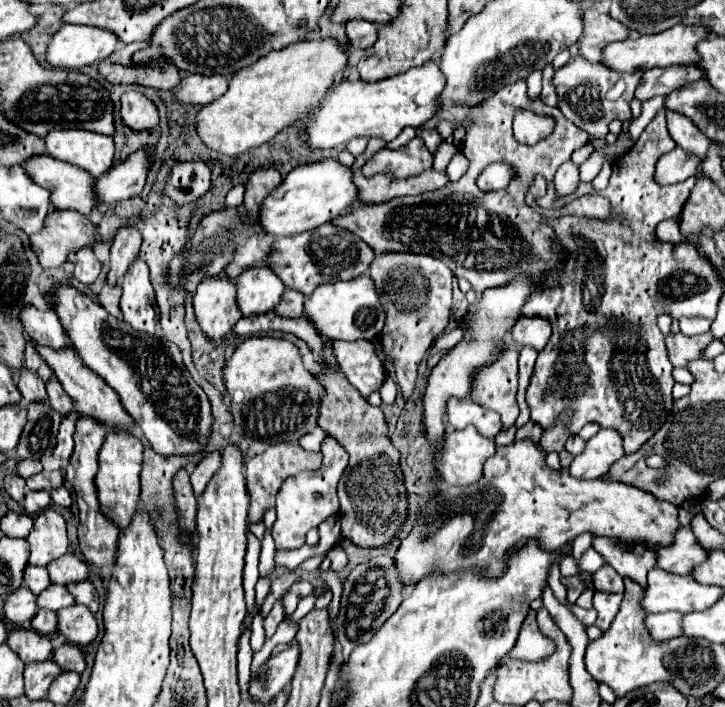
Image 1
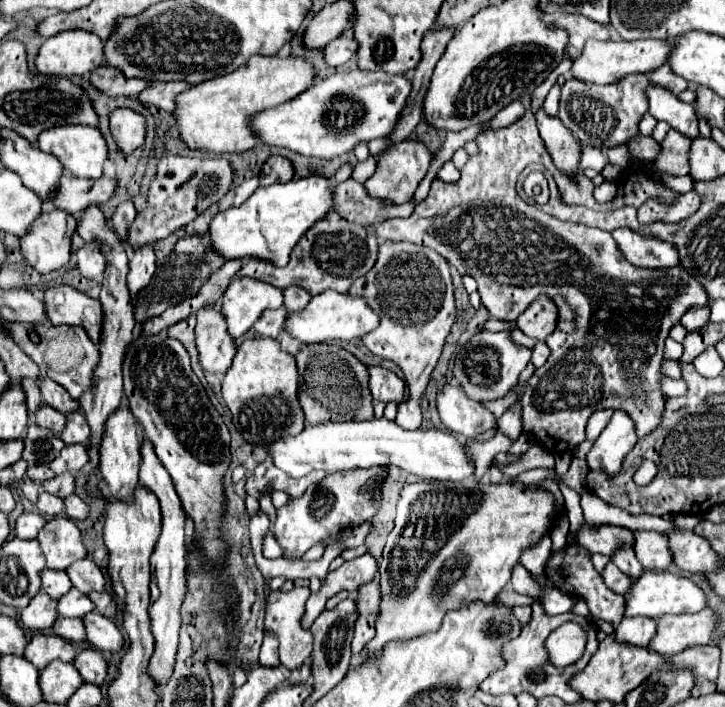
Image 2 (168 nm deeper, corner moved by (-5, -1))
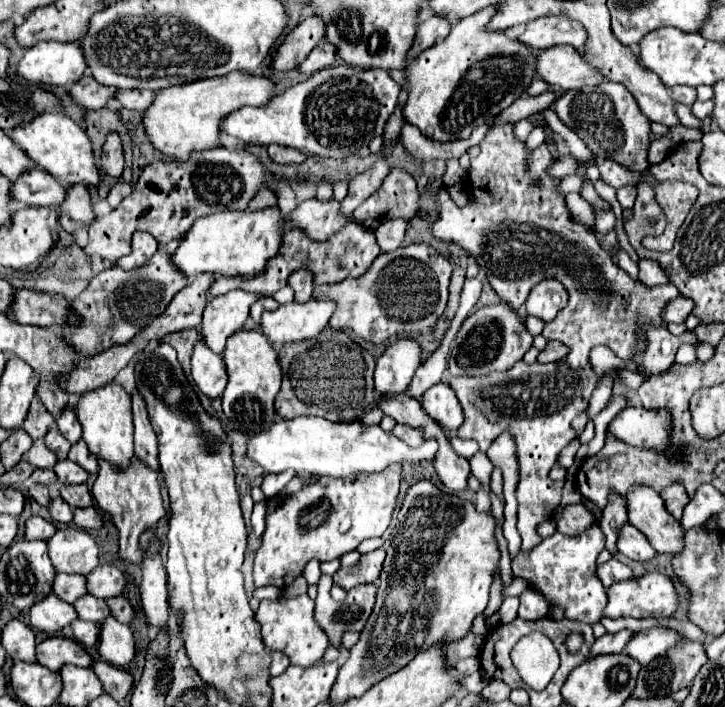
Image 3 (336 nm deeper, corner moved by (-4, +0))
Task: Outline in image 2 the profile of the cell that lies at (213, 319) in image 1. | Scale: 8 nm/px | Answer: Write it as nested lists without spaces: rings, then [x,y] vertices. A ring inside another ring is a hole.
[[[217,307],[201,309],[195,327],[195,345],[203,371],[227,373],[235,357],[235,343],[227,337],[223,315]]]

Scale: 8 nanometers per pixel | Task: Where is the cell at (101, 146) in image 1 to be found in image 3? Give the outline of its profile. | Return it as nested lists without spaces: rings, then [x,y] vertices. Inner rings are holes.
[[[48,112],[40,114],[26,126],[18,126],[10,132],[10,138],[32,158],[32,162],[52,174],[60,184],[96,184],[98,182],[98,166],[94,162],[92,142],[86,132],[64,112]]]

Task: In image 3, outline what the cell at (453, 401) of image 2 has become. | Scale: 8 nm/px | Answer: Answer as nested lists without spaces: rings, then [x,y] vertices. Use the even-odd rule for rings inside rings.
[[[438,382],[428,388],[422,396],[422,408],[446,430],[458,430],[462,426],[462,406],[458,404],[458,398],[448,384]]]

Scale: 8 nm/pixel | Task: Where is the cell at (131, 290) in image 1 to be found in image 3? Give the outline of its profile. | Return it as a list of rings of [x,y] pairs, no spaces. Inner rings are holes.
[[[134,232],[132,236],[132,252],[124,258],[118,260],[118,266],[122,266],[122,270],[134,270],[140,268],[142,264],[148,264],[150,256],[154,256],[158,248],[158,242],[152,234],[148,232]]]

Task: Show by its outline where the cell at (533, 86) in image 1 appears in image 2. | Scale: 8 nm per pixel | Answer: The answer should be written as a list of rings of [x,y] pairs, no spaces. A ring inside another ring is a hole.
[[[543,109],[537,113],[537,127],[555,167],[573,179],[579,173],[581,143],[559,121],[559,117],[547,117]]]

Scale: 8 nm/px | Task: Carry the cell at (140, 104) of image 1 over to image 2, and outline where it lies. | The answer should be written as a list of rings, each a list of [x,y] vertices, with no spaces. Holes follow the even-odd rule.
[[[131,109],[113,111],[109,117],[109,129],[123,155],[131,155],[145,141],[145,119]]]

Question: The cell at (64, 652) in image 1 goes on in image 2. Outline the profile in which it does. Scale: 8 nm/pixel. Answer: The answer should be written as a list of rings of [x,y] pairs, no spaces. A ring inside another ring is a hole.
[[[97,649],[81,651],[77,655],[77,659],[73,661],[73,665],[79,669],[81,677],[87,683],[93,683],[93,685],[99,685],[99,687],[105,683],[105,677],[107,677],[107,661],[103,659],[103,655]]]

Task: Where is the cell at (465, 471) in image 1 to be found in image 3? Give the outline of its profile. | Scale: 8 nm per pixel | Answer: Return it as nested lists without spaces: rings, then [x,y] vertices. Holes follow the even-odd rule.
[[[298,416],[292,420],[278,420],[268,430],[248,440],[248,456],[256,460],[266,472],[296,470],[300,474],[318,474],[332,478],[382,472],[390,464],[420,466],[424,462],[432,462],[436,452],[436,440],[424,440],[422,446],[410,448],[392,432],[382,430],[378,424],[366,426],[360,420],[330,422],[320,416]]]

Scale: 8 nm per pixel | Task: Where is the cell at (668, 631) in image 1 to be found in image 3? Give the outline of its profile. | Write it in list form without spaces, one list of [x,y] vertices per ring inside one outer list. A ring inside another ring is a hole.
[[[620,630],[616,634],[604,634],[602,638],[598,638],[594,642],[590,656],[598,656],[598,654],[620,654],[620,652],[624,652],[624,648],[626,648],[626,644],[630,642],[632,636],[634,636],[632,630]]]

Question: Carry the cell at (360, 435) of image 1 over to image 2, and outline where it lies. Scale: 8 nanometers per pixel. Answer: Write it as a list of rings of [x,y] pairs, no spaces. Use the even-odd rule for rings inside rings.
[[[301,345],[295,355],[299,371],[299,403],[305,413],[307,423],[319,421],[339,421],[345,419],[371,419],[371,391],[367,365],[363,365],[355,355],[345,351],[339,345]]]

